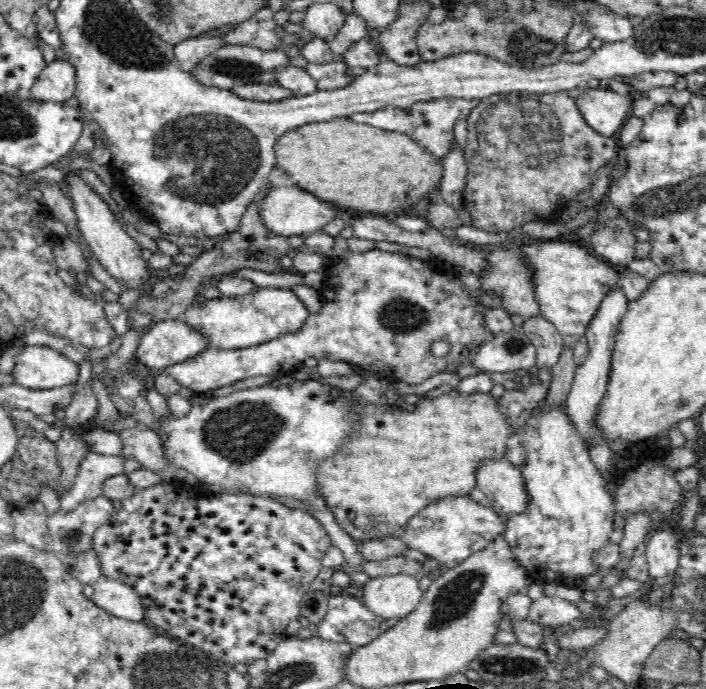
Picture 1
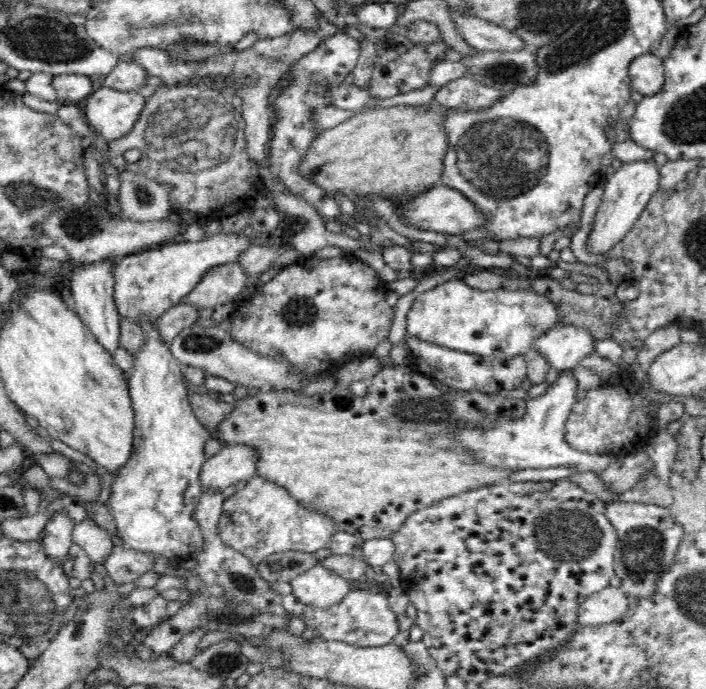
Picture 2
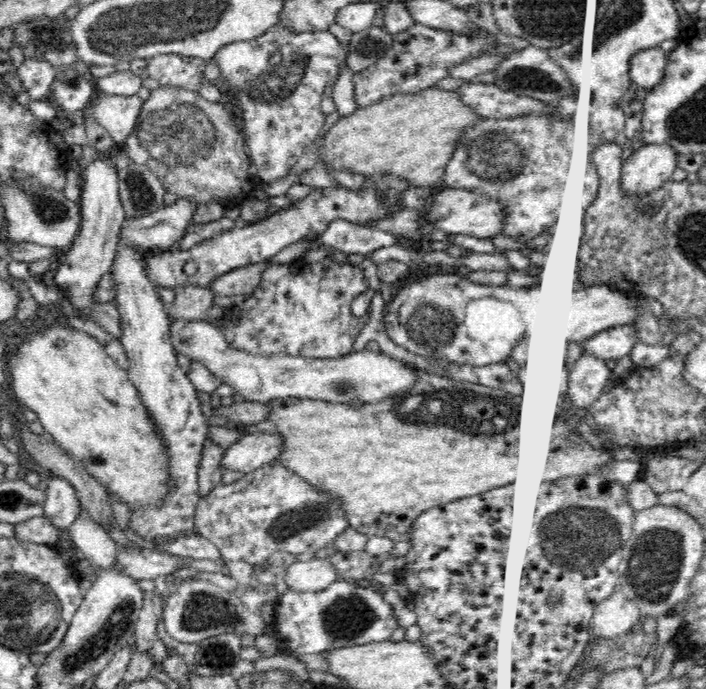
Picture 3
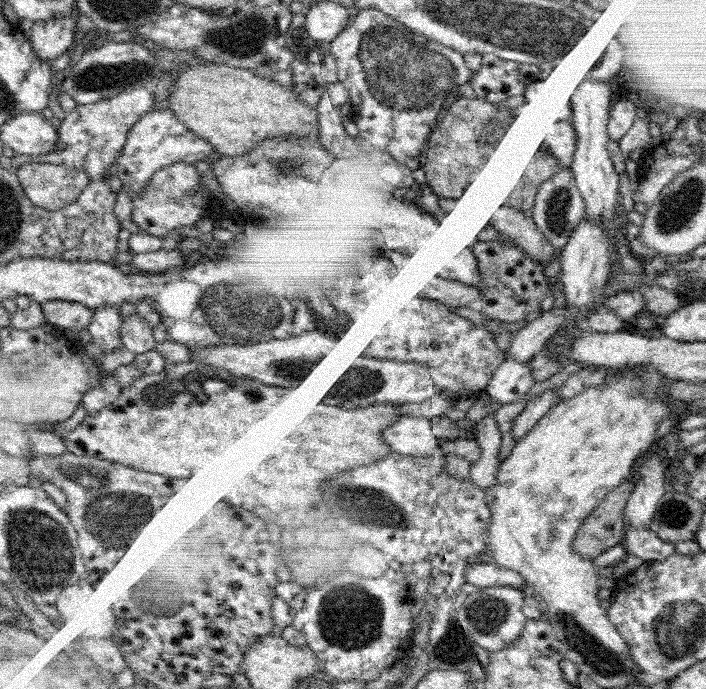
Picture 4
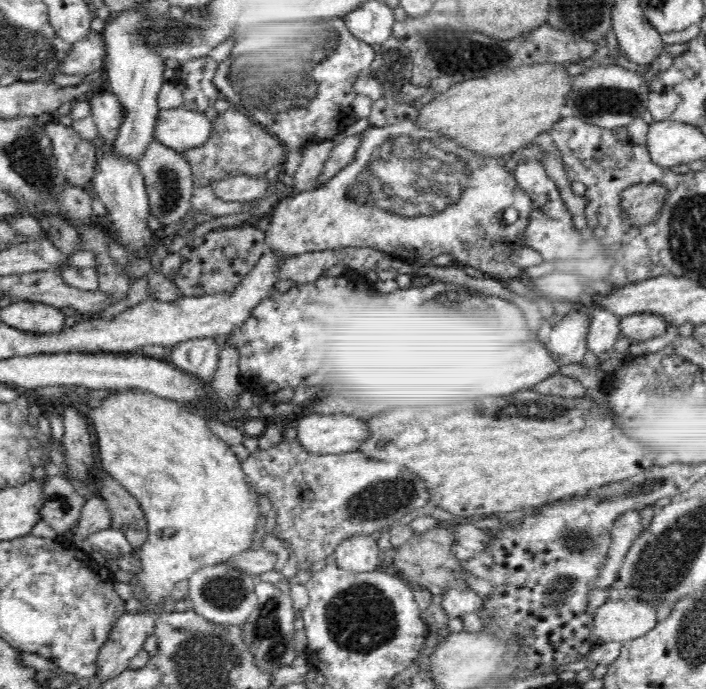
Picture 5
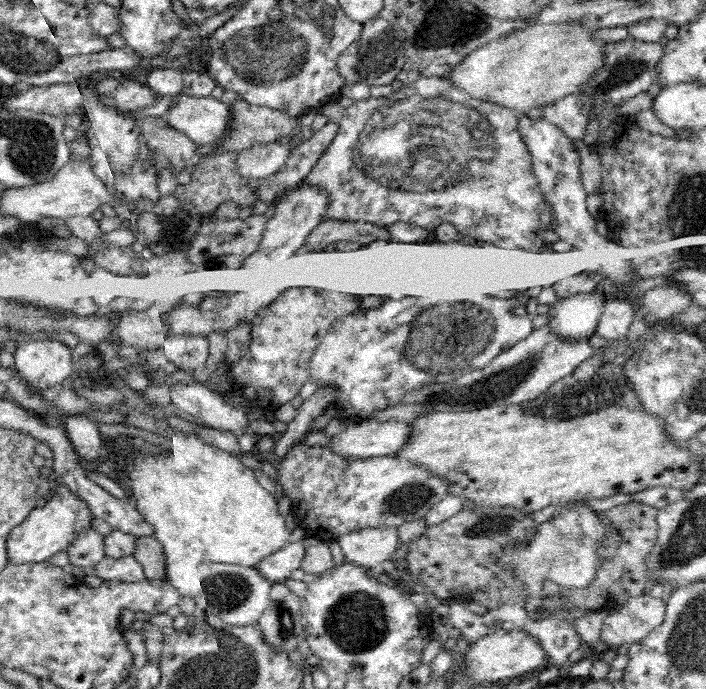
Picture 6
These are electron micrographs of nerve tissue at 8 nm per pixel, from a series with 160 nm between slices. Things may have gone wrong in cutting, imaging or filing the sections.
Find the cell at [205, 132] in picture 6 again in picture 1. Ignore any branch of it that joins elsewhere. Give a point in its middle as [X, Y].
[603, 112]

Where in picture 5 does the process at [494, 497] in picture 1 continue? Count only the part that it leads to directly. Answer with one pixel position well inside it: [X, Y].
[320, 435]

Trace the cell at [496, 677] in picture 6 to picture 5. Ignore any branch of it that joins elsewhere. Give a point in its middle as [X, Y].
[463, 661]

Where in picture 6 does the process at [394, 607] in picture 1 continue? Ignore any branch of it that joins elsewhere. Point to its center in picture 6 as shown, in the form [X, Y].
[367, 548]

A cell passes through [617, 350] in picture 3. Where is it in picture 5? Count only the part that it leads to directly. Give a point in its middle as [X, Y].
[643, 327]

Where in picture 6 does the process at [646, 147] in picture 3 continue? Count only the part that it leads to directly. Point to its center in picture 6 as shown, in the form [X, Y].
[693, 107]

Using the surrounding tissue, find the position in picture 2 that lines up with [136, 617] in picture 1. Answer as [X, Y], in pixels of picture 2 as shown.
[569, 617]

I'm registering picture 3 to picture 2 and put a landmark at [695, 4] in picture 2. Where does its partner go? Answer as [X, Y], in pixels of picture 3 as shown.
[698, 4]

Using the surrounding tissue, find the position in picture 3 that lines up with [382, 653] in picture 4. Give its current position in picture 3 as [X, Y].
[306, 654]

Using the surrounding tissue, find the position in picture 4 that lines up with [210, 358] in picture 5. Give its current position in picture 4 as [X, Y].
[505, 374]

